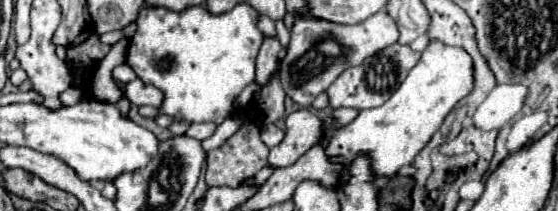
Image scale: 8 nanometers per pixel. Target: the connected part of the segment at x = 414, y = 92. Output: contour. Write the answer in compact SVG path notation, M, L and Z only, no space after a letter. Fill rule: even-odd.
M431 41L421 53L419 63L409 71L407 79L387 103L359 111L359 115L349 125L337 129L331 135L325 155L329 163L343 165L339 183L349 181L349 167L359 155L367 155L371 159L371 173L375 179L397 175L403 165L413 163L417 153L427 145L455 103L471 93L471 85L473 65L465 49Z

